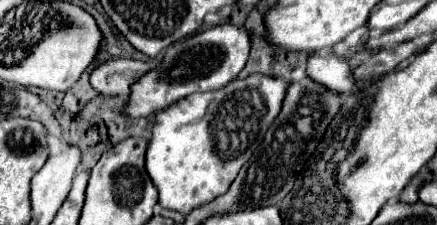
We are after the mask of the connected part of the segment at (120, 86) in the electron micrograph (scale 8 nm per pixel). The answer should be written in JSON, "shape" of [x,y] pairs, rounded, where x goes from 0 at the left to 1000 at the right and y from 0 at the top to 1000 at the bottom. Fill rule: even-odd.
{"shape":[[[256,258],[238,284],[224,284],[206,320],[206,373],[238,427],[293,427],[297,373],[307,373],[330,320],[339,320],[339,302],[343,293],[320,267]]]}

